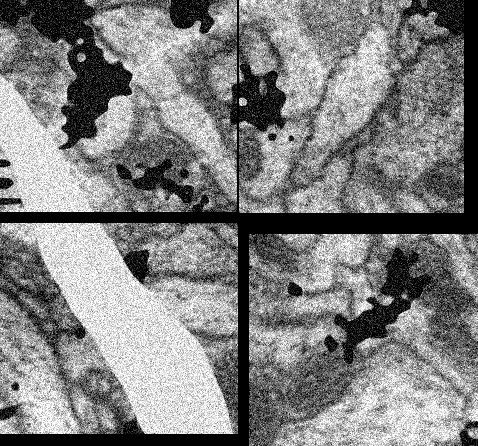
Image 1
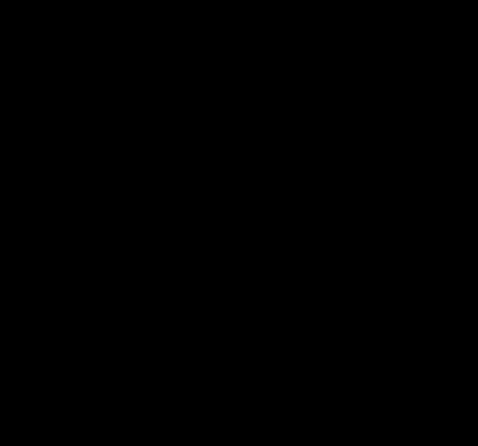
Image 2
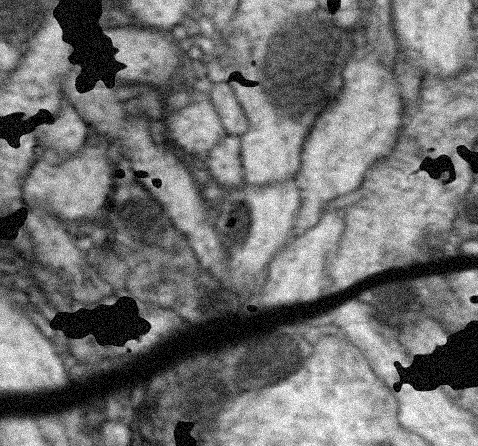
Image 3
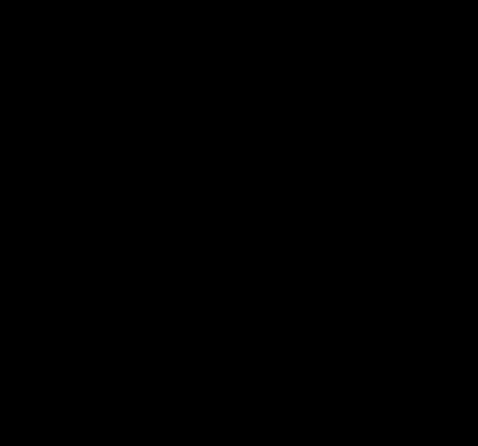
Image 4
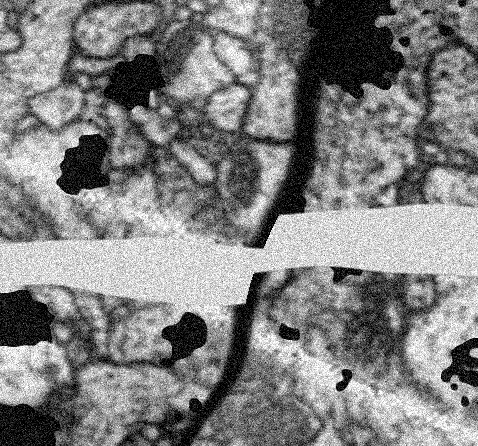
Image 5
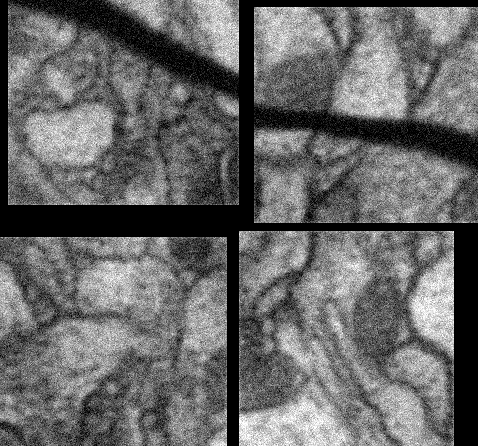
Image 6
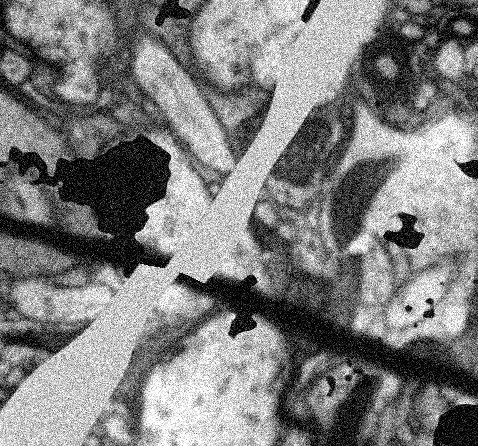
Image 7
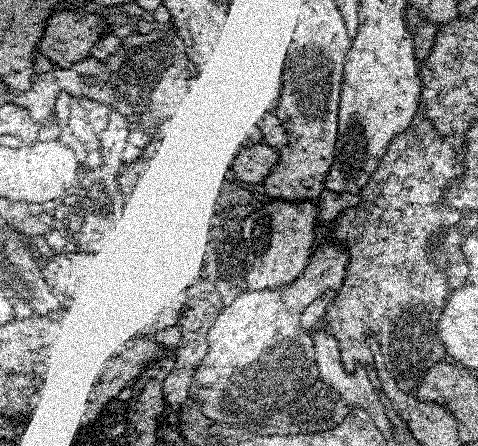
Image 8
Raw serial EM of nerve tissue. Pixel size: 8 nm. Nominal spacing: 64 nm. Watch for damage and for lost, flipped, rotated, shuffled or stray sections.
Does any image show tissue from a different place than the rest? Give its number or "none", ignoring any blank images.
7

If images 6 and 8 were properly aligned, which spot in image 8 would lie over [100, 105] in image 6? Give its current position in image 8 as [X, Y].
[63, 144]

